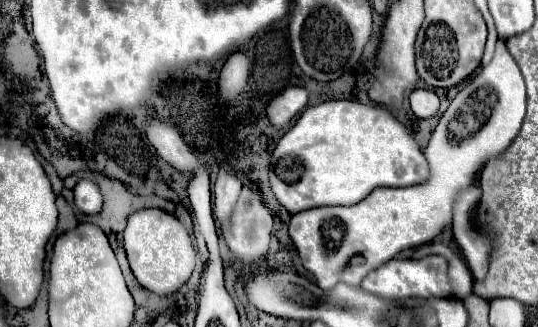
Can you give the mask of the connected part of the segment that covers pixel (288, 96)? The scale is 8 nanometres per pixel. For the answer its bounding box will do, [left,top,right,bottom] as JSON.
[267,87,307,129]

